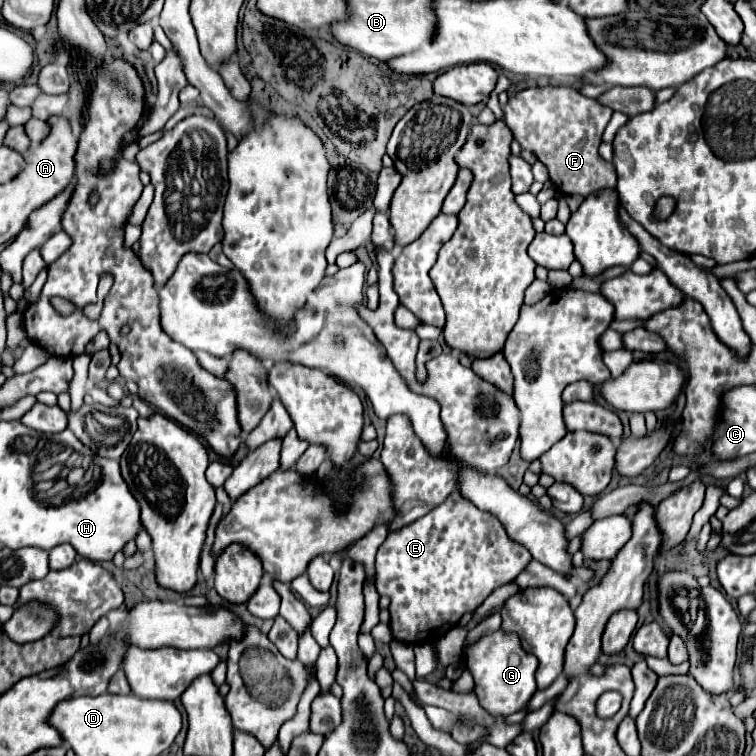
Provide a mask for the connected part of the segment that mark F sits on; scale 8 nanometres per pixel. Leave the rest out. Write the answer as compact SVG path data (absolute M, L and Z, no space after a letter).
M531 87L525 89L521 93L517 93L513 99L509 99L509 103L505 105L505 123L511 129L513 137L519 141L519 145L531 153L535 153L535 157L547 167L551 181L555 183L555 187L559 189L559 193L563 195L591 195L599 189L605 187L615 187L617 185L617 175L615 175L615 167L613 163L607 163L599 157L597 147L601 143L601 135L611 119L611 109L603 107L601 103L597 103L595 99L583 97L577 89L573 87Z

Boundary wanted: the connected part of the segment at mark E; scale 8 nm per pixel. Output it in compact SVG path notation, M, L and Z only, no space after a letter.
M459 491L451 493L439 507L429 511L415 523L403 527L403 531L389 533L389 537L377 551L375 567L379 595L387 595L391 599L391 637L407 645L439 641L449 629L459 623L463 613L477 609L493 589L511 583L527 567L529 561L531 553L507 535L503 523L495 515L477 509Z

